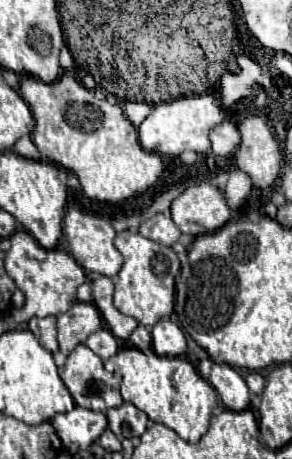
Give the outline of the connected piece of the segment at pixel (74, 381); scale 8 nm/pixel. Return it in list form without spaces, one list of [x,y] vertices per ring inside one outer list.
[[[77,345],[69,355],[65,365],[59,369],[59,375],[63,379],[63,383],[67,385],[73,401],[79,407],[91,409],[91,411],[101,411],[105,413],[111,407],[117,407],[123,403],[121,393],[119,393],[119,377],[115,377],[113,373],[105,371],[103,361],[87,347],[87,345]]]

